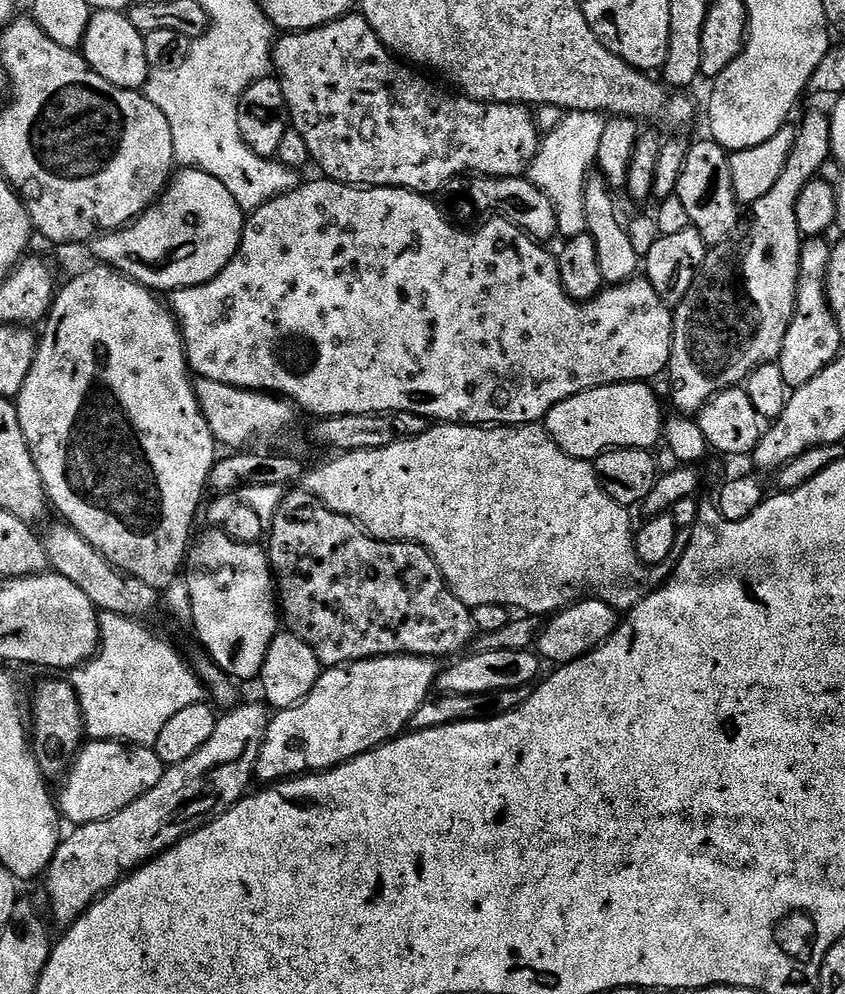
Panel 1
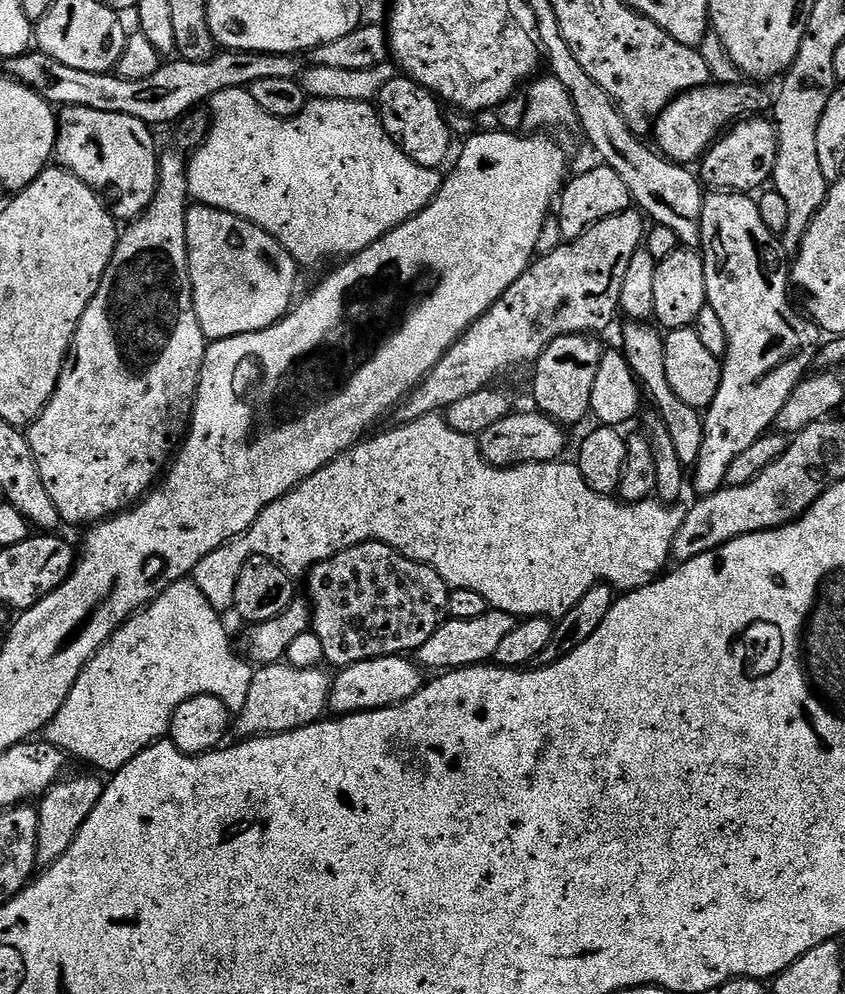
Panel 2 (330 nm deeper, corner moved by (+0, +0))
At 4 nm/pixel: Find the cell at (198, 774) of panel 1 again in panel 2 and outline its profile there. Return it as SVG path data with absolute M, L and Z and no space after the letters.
M287 662L266 664L254 671L254 682L250 682L250 694L246 698L246 706L235 717L234 728L244 738L254 736L273 736L279 732L289 732L304 728L307 724L317 723L325 715L328 708L328 695L332 689L332 676L324 673L323 667L295 668Z

